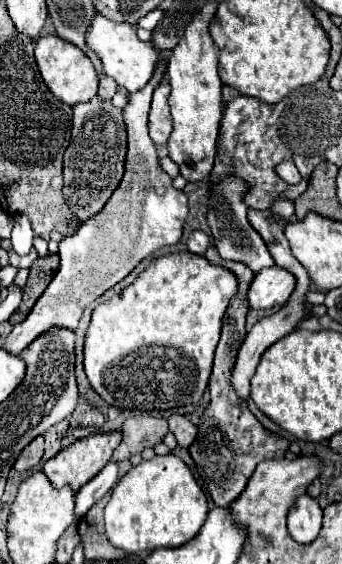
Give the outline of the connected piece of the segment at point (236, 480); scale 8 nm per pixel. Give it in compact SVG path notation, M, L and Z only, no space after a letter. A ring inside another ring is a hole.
M213 246L207 248L209 262L213 264L221 264L225 268L229 268L237 280L239 280L239 290L233 296L225 316L223 316L223 330L221 330L221 340L217 344L215 350L215 362L213 362L213 372L209 378L209 394L211 394L211 402L209 408L203 412L199 426L197 426L197 440L189 446L189 454L197 466L197 472L203 480L203 486L207 490L207 494L211 496L211 500L215 502L215 506L223 506L227 508L245 488L247 480L251 478L255 466L265 460L269 456L269 448L279 448L275 450L277 456L285 456L283 448L289 448L289 442L279 436L269 432L267 428L261 426L261 422L253 416L253 412L247 406L247 400L241 400L231 384L231 372L233 372L233 364L237 360L237 352L241 348L241 342L245 340L245 316L247 316L247 290L249 284L253 280L253 272L241 264L241 262L227 262L223 258L217 256L217 250Z

